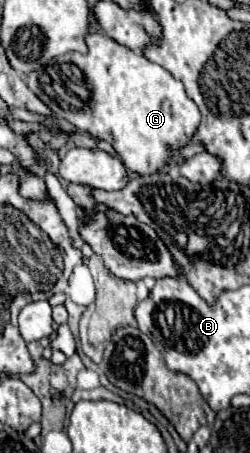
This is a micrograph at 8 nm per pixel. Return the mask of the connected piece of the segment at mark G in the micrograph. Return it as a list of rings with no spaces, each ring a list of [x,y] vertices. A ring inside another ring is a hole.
[[[90,33],[86,37],[86,45],[86,55],[66,53],[62,57],[56,57],[50,69],[48,65],[42,65],[36,71],[28,73],[28,87],[50,107],[58,119],[68,121],[78,131],[90,133],[94,139],[108,141],[130,171],[138,175],[156,173],[168,163],[174,153],[192,141],[194,131],[200,123],[200,111],[196,103],[186,95],[182,81],[174,79],[164,67],[148,61],[144,55],[116,43],[114,39],[102,33]]]

